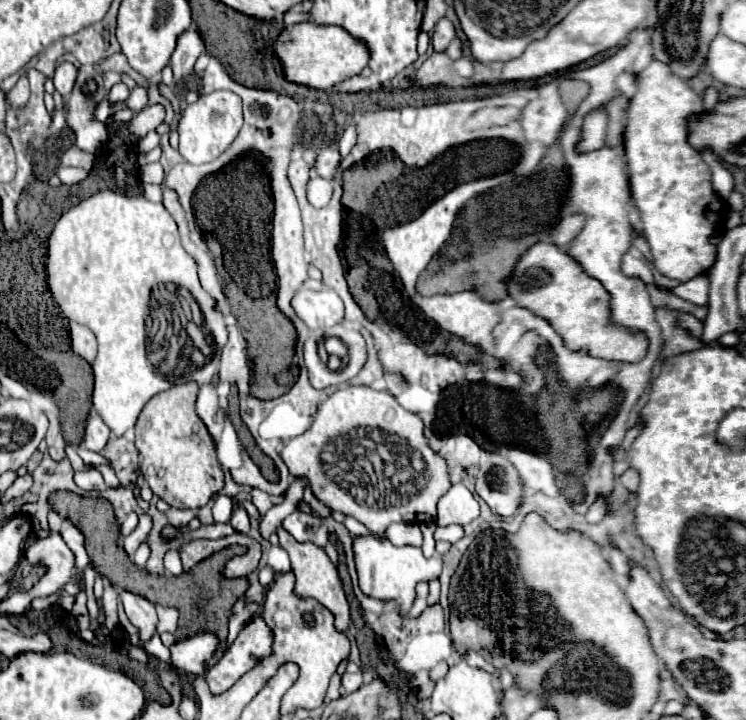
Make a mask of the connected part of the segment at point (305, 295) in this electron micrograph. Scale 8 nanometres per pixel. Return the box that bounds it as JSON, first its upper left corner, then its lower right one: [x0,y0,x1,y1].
[292,289,344,329]

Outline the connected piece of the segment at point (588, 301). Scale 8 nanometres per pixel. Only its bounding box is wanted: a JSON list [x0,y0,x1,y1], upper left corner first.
[508,241,650,363]

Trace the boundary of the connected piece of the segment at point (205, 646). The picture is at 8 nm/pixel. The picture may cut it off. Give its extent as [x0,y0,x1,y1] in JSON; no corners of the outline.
[170,633,218,673]

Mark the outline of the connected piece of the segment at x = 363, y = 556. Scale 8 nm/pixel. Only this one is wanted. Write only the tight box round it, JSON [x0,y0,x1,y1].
[354,537,442,613]

